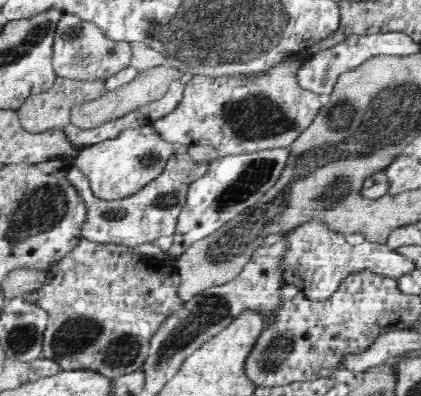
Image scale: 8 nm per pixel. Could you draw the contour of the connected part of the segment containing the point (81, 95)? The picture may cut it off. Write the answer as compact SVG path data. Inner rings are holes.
M56 77L46 92L30 94L17 113L22 127L28 132L41 133L50 129L61 128L71 123L71 111L81 101L92 101L100 98L107 91L106 79L70 79Z

